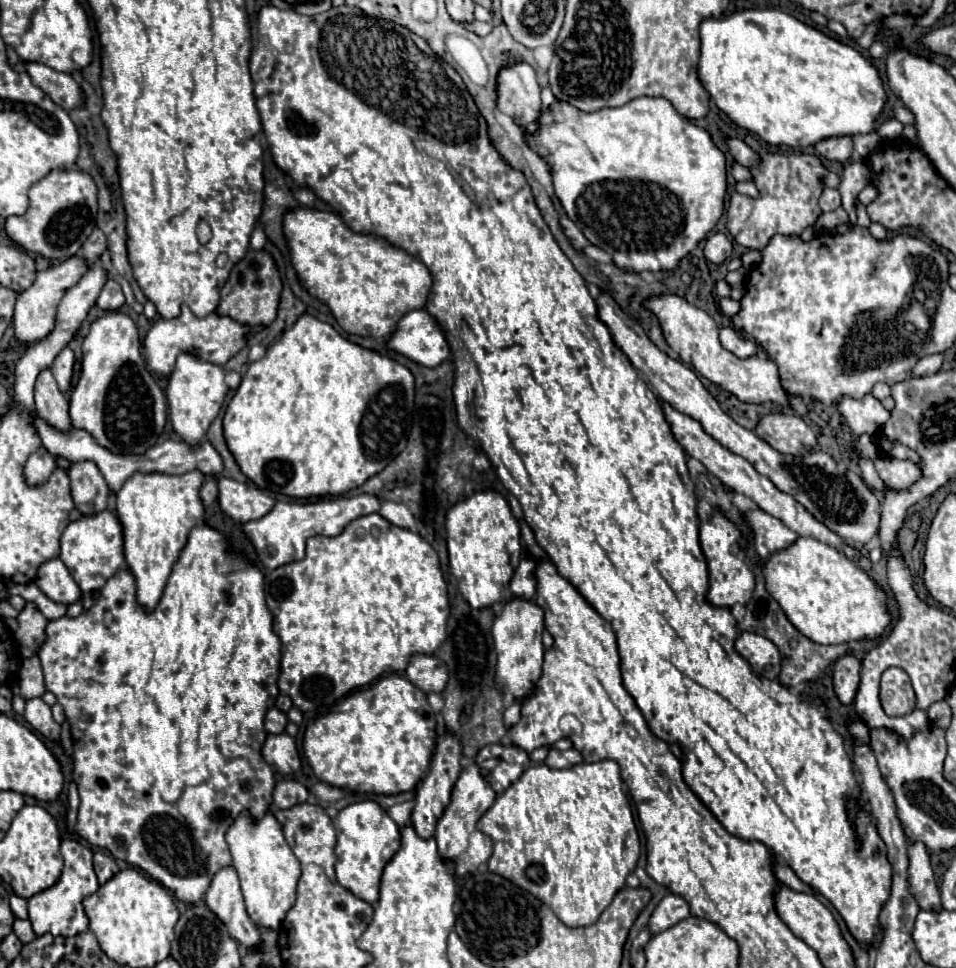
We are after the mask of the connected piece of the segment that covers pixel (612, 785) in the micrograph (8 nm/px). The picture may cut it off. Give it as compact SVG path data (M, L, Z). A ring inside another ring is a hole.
M612 759L580 763L568 769L550 769L544 763L528 767L518 781L496 797L494 805L480 817L478 829L494 841L488 869L532 893L568 927L594 925L614 895L626 885L626 877L636 869L640 857L638 829L630 801L622 791L620 767Z

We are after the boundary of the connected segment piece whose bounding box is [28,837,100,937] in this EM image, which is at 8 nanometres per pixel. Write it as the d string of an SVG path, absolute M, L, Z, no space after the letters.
M64 837L60 853L64 857L64 869L62 869L60 879L52 887L48 887L28 899L28 915L30 915L30 923L32 923L36 935L52 933L52 935L72 937L72 935L78 935L88 929L88 917L84 913L82 901L90 893L96 893L100 887L96 873L94 873L94 865L92 865L92 851L84 841Z

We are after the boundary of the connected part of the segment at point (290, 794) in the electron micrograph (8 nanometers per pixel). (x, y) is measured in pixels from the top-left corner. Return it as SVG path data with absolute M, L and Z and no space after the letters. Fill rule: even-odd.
M280 781L274 789L274 805L278 809L290 809L294 805L306 803L308 789L298 781Z

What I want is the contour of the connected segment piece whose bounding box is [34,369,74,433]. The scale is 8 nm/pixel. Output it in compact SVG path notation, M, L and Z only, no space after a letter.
M50 369L42 371L38 381L36 381L36 411L38 415L54 429L62 431L62 433L70 433L72 427L72 419L70 419L70 407L68 407L68 399L66 395L60 393Z

